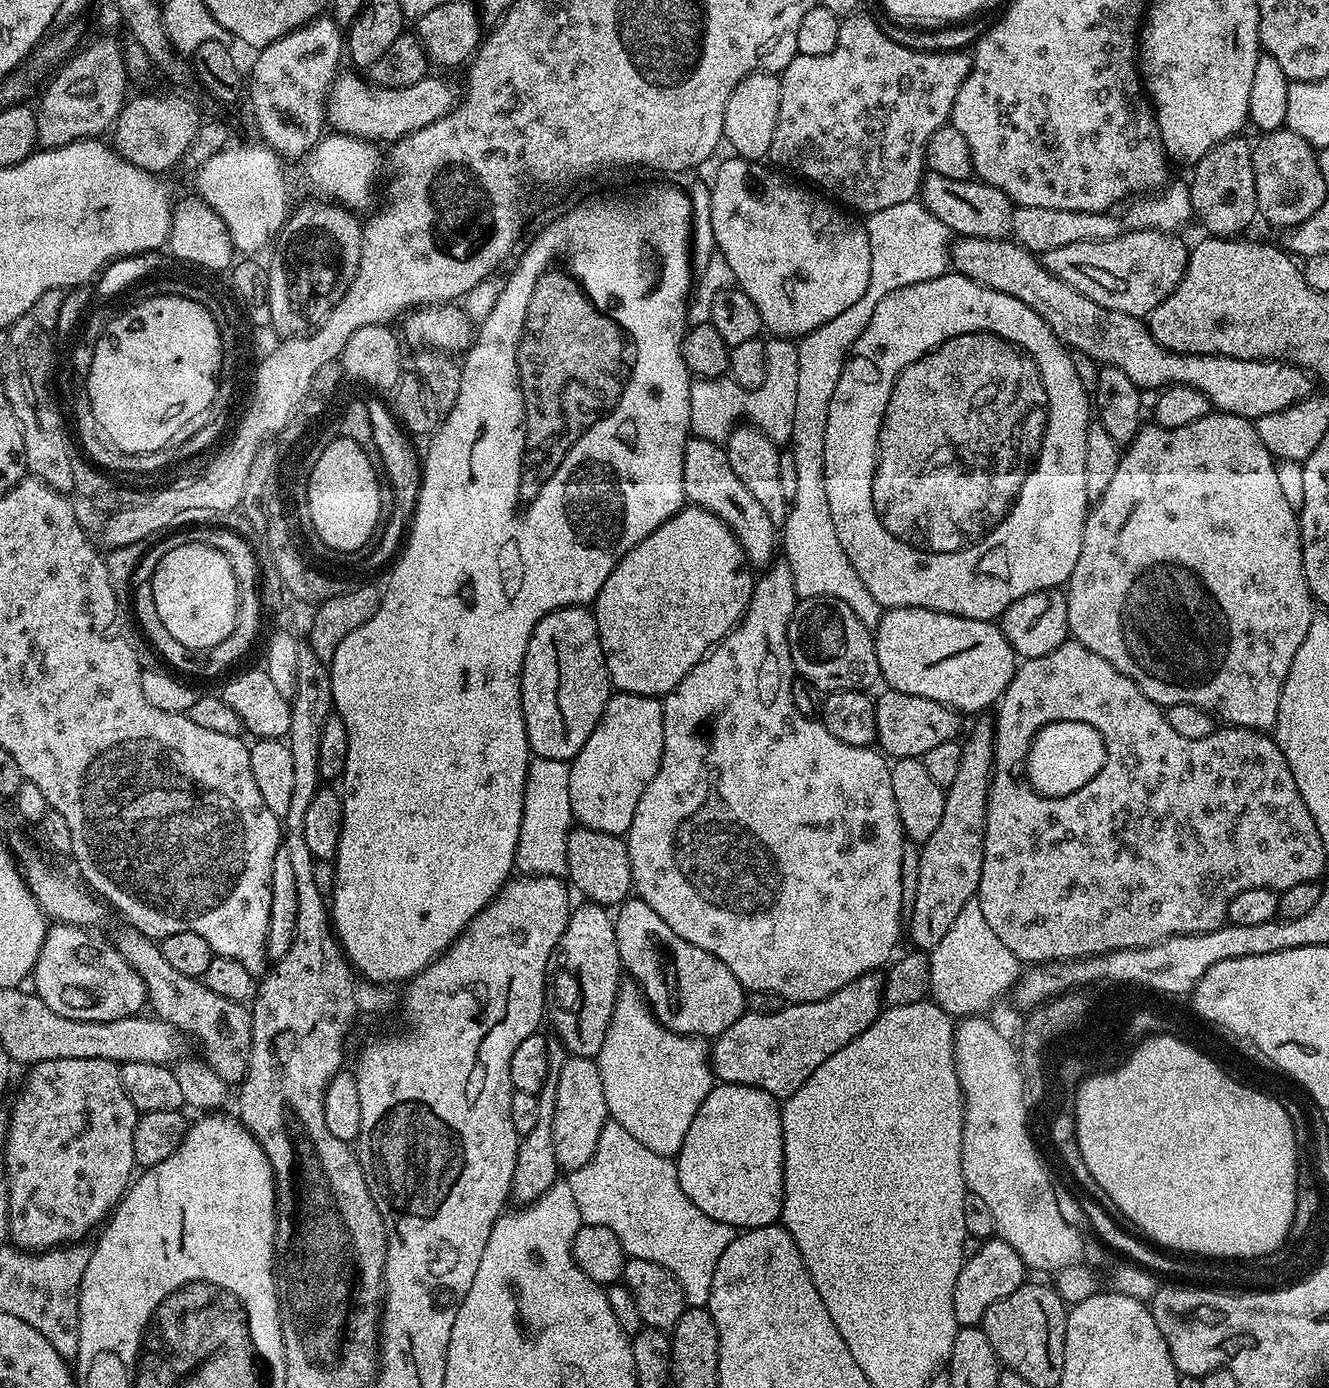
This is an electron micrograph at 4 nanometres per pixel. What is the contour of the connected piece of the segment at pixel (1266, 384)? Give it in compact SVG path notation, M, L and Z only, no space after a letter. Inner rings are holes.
M969 236L959 237L950 248L950 264L961 276L1026 302L1026 306L1030 306L1034 314L1038 314L1038 318L1042 318L1042 322L1046 322L1046 326L1050 326L1050 330L1054 330L1054 334L1069 349L1082 350L1082 354L1090 354L1090 358L1101 366L1122 370L1122 374L1126 374L1126 378L1130 378L1130 382L1137 384L1141 390L1148 390L1148 388L1163 390L1174 384L1188 384L1194 390L1202 390L1202 394L1206 394L1209 405L1215 411L1229 412L1253 422L1266 414L1286 410L1290 405L1313 395L1313 381L1309 373L1294 364L1285 364L1282 360L1243 360L1229 356L1184 356L1180 352L1166 350L1152 336L1152 331L1148 329L1147 323L1141 317L1122 314L1118 310L1106 310L1106 306L1098 306L1098 302L1086 298L1086 294L1078 294L1074 286L1066 286L1062 278L1046 271L1043 263L1028 249L1016 243L1015 239L991 240Z

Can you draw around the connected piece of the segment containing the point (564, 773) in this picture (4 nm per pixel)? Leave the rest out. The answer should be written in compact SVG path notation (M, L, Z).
M533 759L528 766L528 777L524 787L524 809L516 847L515 871L526 876L563 877L568 870L566 842L573 827L569 761Z

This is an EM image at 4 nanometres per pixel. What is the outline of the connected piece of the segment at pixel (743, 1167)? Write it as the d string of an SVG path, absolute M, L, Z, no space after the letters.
M717 1083L706 1094L706 1102L698 1106L690 1130L674 1159L678 1182L686 1190L686 1198L710 1218L726 1222L731 1228L747 1230L775 1224L784 1205L784 1158L781 1101L766 1090L745 1084Z

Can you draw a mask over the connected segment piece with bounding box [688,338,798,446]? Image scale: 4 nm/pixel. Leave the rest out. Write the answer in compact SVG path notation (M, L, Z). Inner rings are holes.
M772 338L766 343L766 379L762 386L748 392L731 378L719 380L693 379L690 390L690 422L693 437L717 442L728 439L732 429L745 420L755 425L773 443L784 446L794 430L794 405L798 399L798 347L791 339Z

